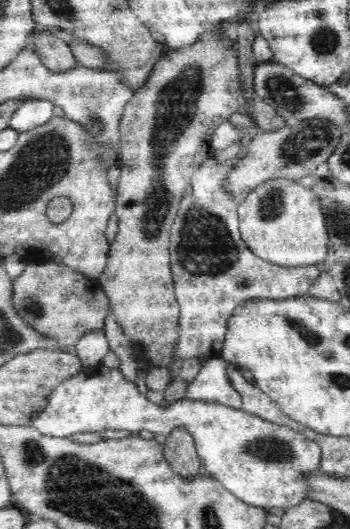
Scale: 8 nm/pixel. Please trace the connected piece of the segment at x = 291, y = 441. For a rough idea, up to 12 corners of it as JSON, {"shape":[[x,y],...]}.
{"shape":[[82,367],[33,420],[59,438],[188,428],[244,504],[308,499],[319,443],[243,408],[155,405],[119,368]]}

